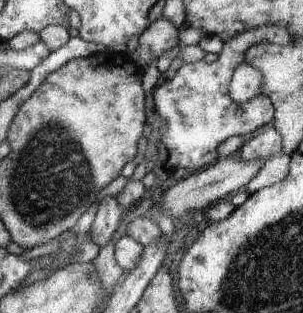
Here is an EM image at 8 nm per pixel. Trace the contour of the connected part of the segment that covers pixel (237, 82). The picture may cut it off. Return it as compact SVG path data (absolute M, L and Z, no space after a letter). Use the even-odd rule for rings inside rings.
M239 62L235 66L232 81L229 84L230 97L241 103L256 98L262 93L263 75L250 62Z

